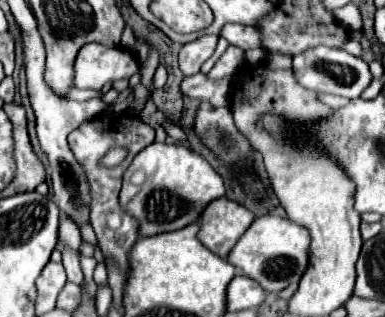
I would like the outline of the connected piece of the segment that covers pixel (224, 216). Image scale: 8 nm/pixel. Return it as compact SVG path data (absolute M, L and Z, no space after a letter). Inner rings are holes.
M228 198L212 200L200 214L198 240L210 252L224 258L238 242L238 238L246 232L246 228L252 224L252 220L254 214L244 206Z

